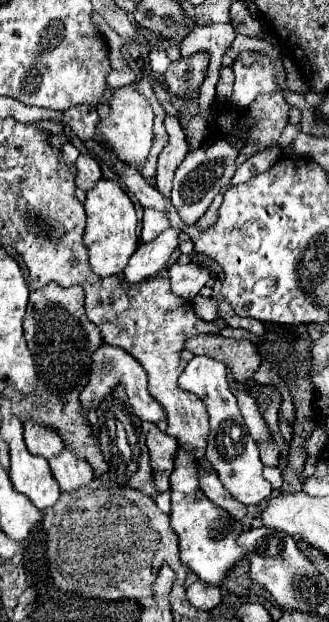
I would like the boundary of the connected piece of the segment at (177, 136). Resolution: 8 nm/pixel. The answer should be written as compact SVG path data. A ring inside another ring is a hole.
M166 114L164 118L164 128L168 134L168 142L164 150L158 156L158 174L156 174L156 188L164 194L170 196L172 190L172 178L176 168L182 164L184 156L188 154L188 144L184 138L184 132L178 124L178 118L172 114Z

